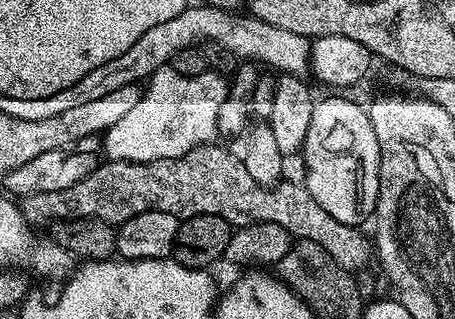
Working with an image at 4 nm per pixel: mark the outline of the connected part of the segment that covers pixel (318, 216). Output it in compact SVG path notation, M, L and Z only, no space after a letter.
M215 146L195 147L179 159L158 159L152 163L100 162L65 195L61 192L41 192L24 198L21 203L23 216L32 225L50 224L63 216L67 219L94 217L118 225L129 221L129 217L137 217L137 213L150 211L173 213L180 221L194 215L216 215L225 217L225 221L229 221L235 229L257 222L273 222L283 226L296 240L304 239L313 241L313 245L321 245L321 249L325 249L325 253L329 253L329 257L333 257L333 261L346 271L359 273L370 259L372 262L372 240L368 236L366 239L359 227L341 225L341 221L325 213L325 209L313 201L302 182L280 181L274 186L258 184L249 177L242 158L236 152L234 155L223 147Z

